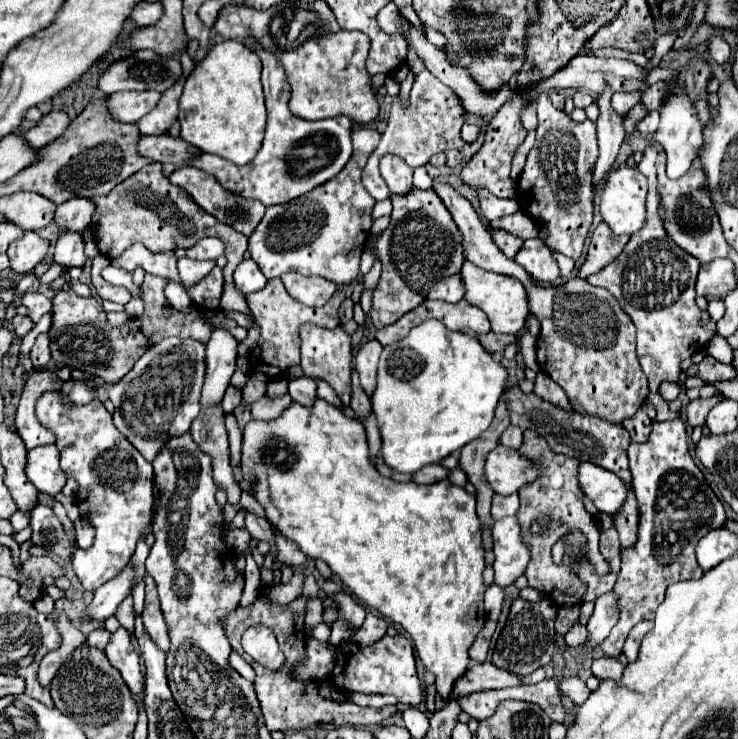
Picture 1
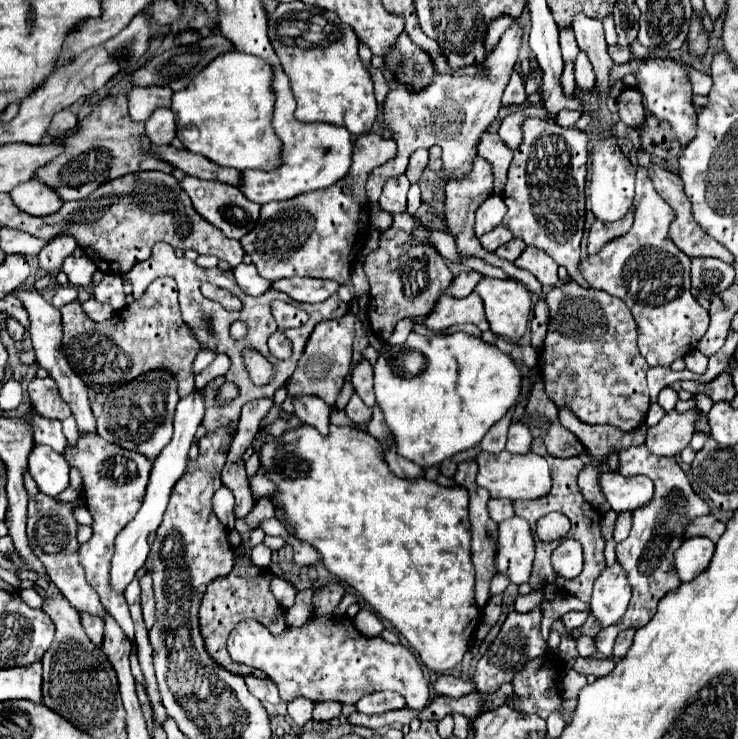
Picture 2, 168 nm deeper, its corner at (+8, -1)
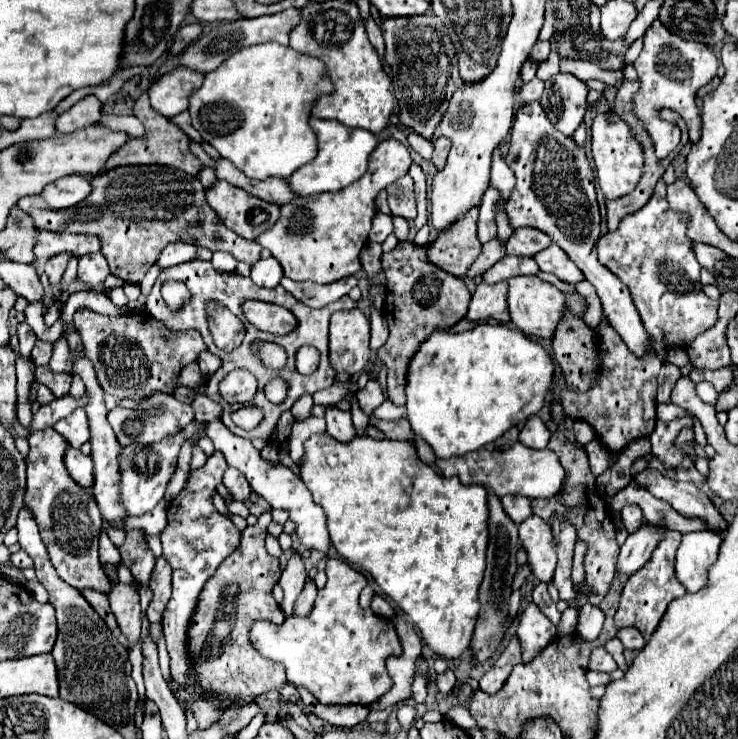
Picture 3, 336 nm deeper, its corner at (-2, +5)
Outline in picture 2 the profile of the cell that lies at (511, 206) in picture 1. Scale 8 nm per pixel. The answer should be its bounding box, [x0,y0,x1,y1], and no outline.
[474,194,506,238]

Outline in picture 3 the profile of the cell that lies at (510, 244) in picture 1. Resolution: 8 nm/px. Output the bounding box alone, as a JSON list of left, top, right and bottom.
[506,228,552,256]

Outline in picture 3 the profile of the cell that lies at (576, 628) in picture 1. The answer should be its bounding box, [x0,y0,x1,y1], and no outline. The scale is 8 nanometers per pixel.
[602,638,626,670]

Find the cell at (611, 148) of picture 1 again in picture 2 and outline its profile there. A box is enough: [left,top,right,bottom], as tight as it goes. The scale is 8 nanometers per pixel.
[572,14,614,94]

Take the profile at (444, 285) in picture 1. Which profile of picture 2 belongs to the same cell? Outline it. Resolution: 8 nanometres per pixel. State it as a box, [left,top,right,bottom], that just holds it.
[446,270,484,298]

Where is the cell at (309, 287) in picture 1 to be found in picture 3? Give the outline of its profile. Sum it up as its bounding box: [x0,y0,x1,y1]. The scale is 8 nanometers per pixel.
[282,276,356,308]

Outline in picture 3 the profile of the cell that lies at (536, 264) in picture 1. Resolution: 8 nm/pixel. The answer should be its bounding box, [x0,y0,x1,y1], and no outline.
[534,244,584,284]

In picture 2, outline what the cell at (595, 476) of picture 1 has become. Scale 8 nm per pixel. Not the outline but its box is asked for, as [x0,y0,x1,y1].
[600,472,654,512]

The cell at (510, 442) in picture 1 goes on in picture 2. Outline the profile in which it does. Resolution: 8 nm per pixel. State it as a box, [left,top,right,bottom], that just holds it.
[506,422,532,454]

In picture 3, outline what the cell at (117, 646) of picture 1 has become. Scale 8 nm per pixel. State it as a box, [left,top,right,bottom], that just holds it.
[108,582,142,650]

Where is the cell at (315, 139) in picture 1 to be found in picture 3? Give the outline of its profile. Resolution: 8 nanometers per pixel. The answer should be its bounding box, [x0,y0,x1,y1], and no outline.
[284,120,378,196]

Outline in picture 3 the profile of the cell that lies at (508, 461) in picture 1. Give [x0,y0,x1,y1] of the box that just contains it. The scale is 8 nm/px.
[436,442,566,498]

